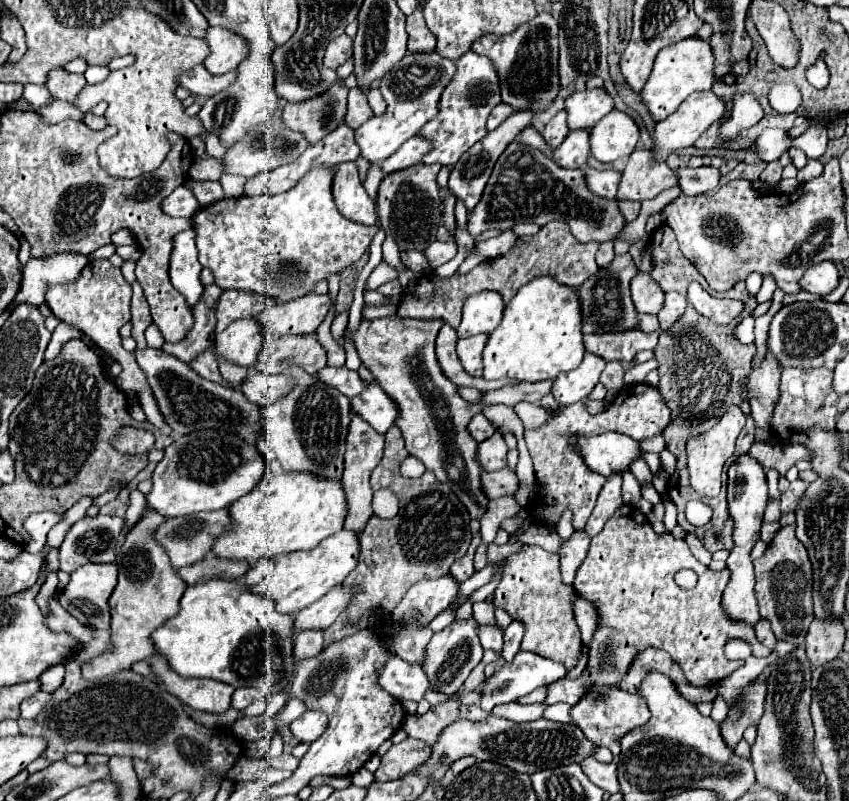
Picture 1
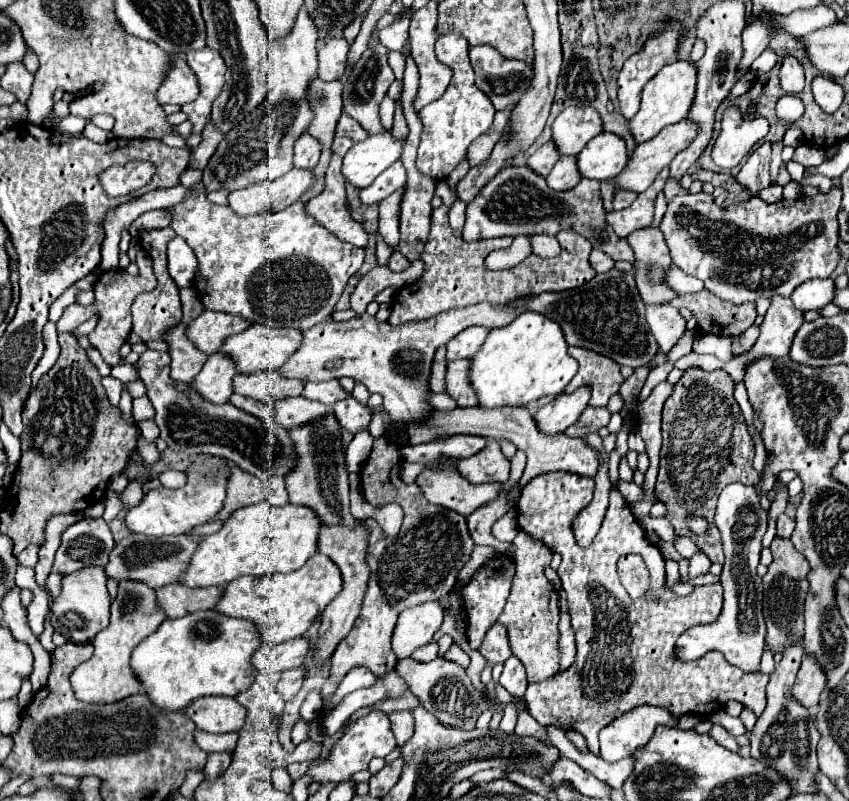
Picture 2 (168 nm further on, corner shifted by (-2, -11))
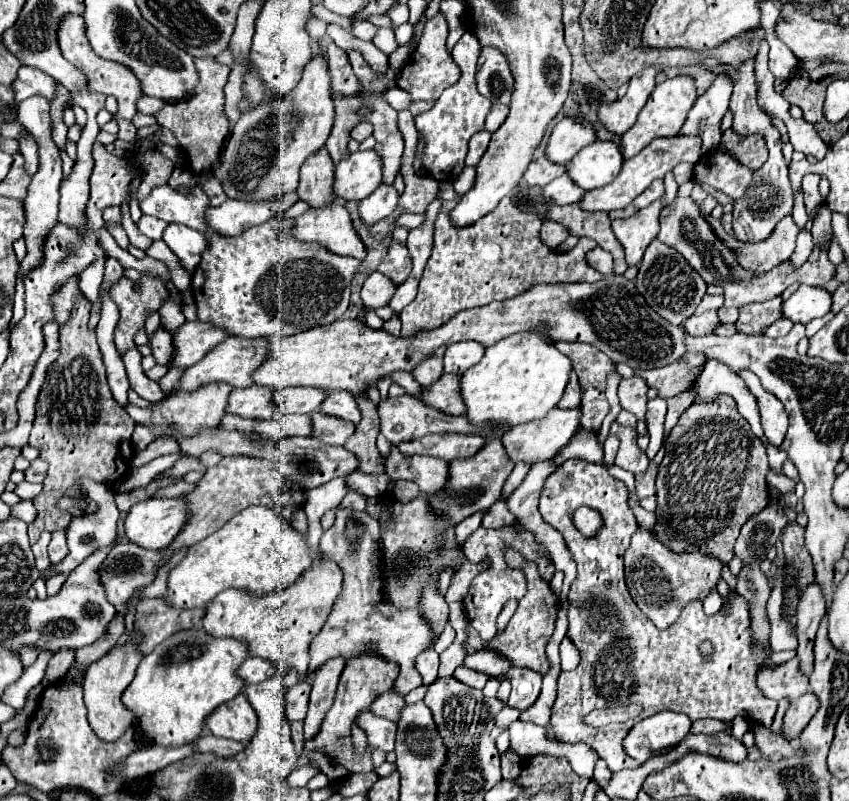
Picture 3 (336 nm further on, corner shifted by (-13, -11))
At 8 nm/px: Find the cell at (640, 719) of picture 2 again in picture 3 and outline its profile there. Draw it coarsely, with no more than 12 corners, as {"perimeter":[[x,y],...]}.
{"perimeter":[[662,712],[640,720],[624,752],[646,762],[654,750],[676,746],[690,718]]}

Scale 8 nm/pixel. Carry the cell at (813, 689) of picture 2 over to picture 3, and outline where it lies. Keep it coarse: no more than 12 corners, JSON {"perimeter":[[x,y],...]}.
{"perimeter":[[810,690],[794,700],[784,718],[784,738],[796,738],[818,710]]}

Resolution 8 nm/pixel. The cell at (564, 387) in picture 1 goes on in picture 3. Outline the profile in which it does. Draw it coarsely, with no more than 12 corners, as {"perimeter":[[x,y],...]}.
{"perimeter":[[554,408],[538,422],[512,426],[512,462],[550,460],[578,430],[580,408]]}

